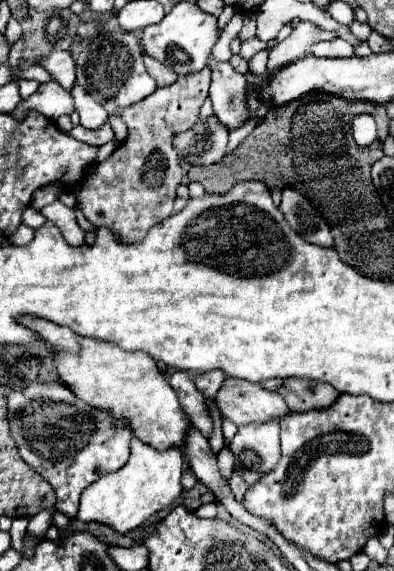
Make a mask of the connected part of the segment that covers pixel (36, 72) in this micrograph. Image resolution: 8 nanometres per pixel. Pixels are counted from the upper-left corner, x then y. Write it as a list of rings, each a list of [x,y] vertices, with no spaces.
[[[27,68],[24,70],[20,70],[19,76],[21,79],[33,79],[37,80],[37,82],[49,82],[49,72],[47,70],[43,70],[43,68]]]

